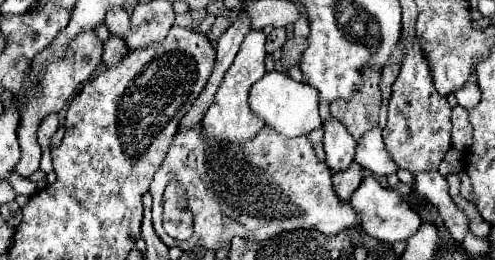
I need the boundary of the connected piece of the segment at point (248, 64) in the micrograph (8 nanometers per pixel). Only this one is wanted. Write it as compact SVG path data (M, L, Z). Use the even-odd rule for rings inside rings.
M250 31L242 45L240 45L240 51L234 59L234 63L230 65L230 69L226 71L224 75L224 81L220 83L218 87L218 93L214 95L214 103L210 105L210 109L206 111L204 115L204 133L208 133L212 139L218 139L218 141L234 141L234 143L244 143L248 139L252 139L262 127L264 127L264 121L254 115L248 107L248 93L250 93L250 87L264 77L266 69L264 69L264 59L266 59L266 35L262 31Z

